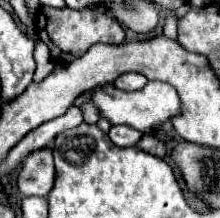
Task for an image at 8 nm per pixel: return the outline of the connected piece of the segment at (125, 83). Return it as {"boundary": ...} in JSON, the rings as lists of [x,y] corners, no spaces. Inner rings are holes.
{"boundary":[[[122,74],[122,76],[116,78],[114,86],[120,88],[120,90],[132,92],[132,90],[140,90],[146,82],[148,82],[148,80],[146,80],[142,74]]]}

